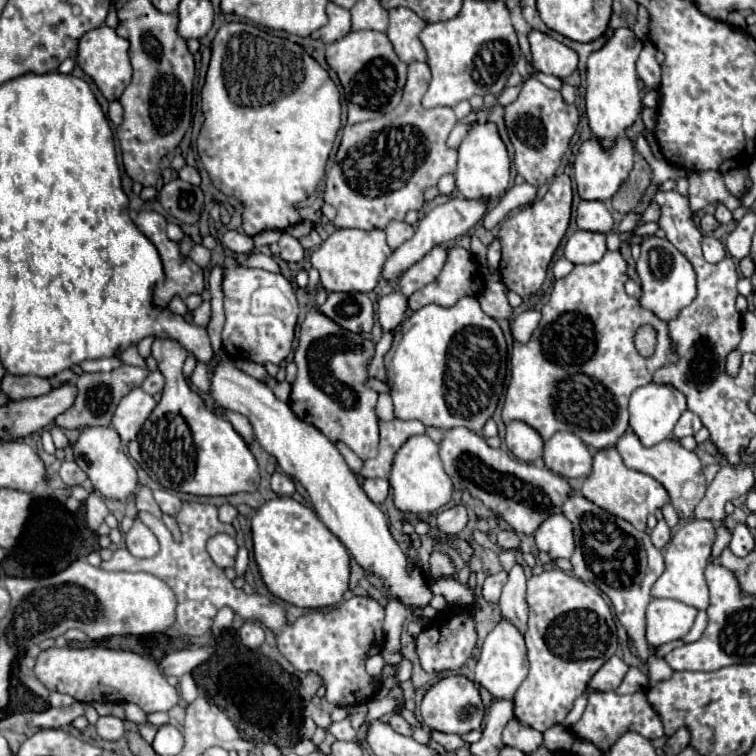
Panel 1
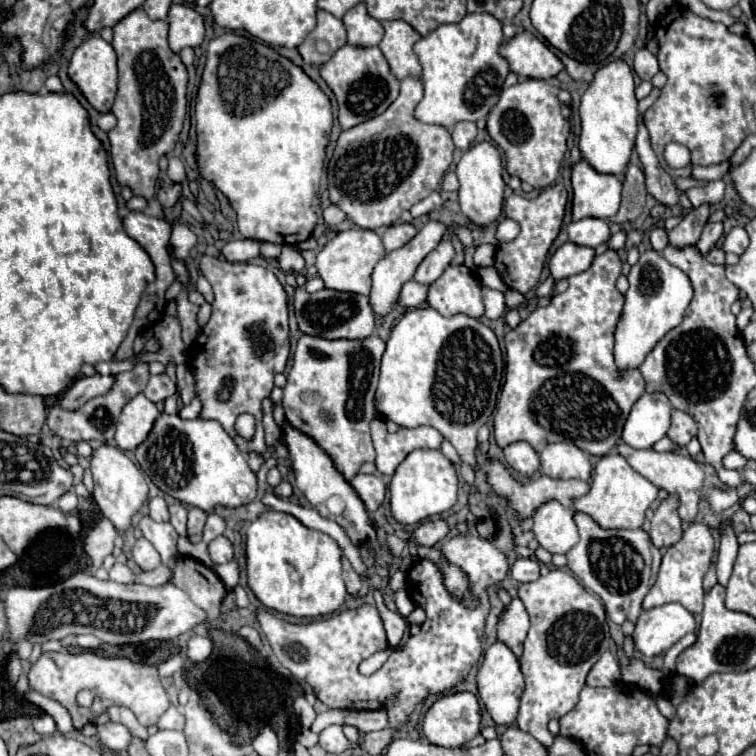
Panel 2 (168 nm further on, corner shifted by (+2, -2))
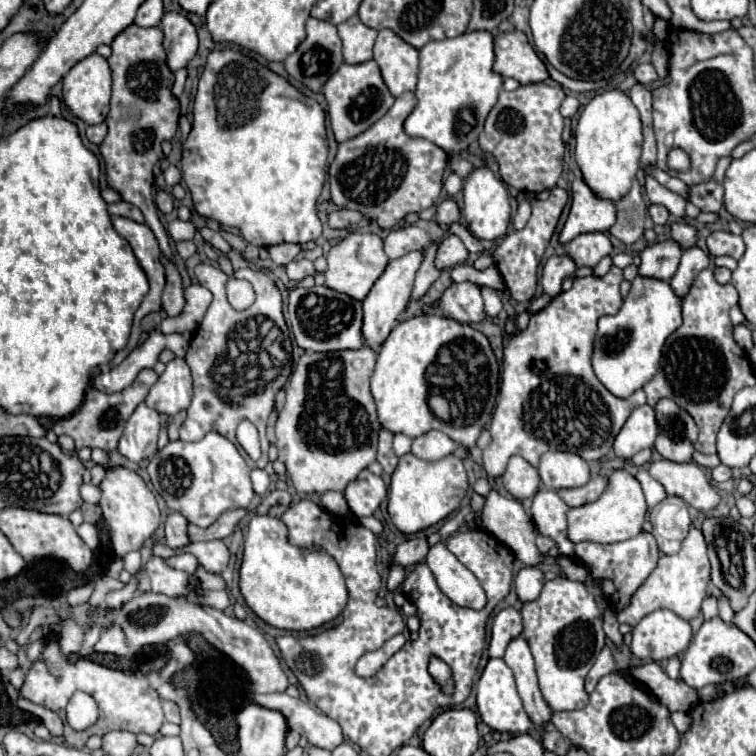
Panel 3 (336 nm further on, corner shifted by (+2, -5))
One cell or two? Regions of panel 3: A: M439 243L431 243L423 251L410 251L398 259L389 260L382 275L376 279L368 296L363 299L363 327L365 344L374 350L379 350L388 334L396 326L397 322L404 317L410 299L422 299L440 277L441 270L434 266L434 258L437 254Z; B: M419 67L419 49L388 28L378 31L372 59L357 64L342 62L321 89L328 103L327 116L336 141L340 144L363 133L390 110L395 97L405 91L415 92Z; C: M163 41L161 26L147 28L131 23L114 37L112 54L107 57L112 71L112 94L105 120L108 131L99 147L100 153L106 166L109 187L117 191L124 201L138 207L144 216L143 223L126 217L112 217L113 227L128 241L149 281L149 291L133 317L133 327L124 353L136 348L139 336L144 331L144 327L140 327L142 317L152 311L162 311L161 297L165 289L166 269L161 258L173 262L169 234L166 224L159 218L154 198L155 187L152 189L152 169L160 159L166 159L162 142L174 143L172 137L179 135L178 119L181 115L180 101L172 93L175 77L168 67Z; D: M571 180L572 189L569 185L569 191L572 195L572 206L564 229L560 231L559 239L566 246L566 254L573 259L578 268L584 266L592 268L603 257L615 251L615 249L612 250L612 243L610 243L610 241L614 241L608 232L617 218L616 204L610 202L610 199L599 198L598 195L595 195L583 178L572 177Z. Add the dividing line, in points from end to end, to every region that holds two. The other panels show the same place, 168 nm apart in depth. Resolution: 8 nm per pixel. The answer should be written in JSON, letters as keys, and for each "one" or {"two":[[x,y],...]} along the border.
{"A":{"two":[[425,252],[415,273],[410,291],[411,297]]},"B":{"two":[[373,57],[373,61],[379,67],[385,85],[394,98]]},"C":{"two":[[144,221],[155,236],[162,256]]},"D":{"two":[[607,233],[600,230],[581,232],[565,244]]}}

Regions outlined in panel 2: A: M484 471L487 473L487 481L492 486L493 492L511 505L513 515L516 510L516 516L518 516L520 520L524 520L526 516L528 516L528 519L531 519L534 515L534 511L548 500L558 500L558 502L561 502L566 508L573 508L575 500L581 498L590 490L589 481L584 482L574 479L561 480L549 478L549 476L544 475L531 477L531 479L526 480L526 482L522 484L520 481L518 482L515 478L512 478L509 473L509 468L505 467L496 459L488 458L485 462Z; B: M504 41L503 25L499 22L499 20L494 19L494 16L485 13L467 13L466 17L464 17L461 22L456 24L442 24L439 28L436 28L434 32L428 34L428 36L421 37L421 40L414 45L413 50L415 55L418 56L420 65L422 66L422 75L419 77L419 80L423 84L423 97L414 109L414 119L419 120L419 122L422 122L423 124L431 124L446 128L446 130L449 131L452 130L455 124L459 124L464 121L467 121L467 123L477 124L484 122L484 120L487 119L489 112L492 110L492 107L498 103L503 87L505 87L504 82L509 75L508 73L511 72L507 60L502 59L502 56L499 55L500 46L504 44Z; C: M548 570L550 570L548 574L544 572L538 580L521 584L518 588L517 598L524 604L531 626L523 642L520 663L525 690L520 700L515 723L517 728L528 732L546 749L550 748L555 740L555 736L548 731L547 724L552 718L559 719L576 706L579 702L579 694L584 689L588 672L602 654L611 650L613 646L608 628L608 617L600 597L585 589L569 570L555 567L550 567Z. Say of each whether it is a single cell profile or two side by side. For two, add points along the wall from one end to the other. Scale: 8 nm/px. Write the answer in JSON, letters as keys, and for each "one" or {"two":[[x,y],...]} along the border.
{"A":"one","B":"one","C":"one"}

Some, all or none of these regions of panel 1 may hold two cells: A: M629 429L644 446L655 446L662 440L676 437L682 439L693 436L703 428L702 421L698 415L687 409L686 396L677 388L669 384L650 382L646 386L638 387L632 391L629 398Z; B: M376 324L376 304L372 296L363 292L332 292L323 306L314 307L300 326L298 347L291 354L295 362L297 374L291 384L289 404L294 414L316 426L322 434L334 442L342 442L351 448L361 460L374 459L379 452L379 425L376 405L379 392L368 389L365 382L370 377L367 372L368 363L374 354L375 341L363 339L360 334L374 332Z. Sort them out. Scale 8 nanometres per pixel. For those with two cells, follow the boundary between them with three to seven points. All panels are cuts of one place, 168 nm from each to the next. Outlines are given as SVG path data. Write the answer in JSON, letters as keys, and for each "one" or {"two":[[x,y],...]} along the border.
{"A":{"two":[[686,408],[679,415],[673,426],[673,436]]},"B":{"two":[[317,308],[346,329],[359,334]]}}

